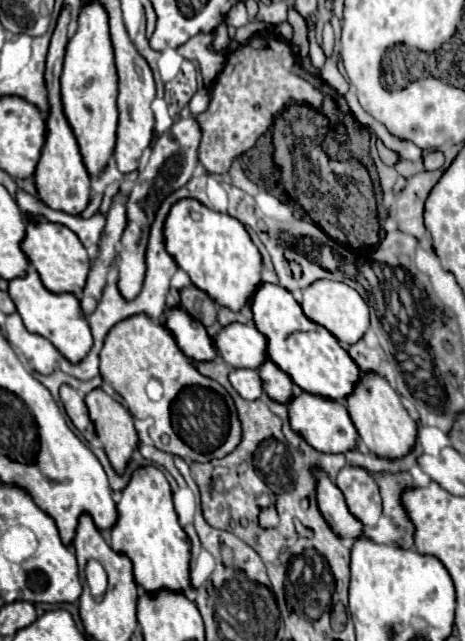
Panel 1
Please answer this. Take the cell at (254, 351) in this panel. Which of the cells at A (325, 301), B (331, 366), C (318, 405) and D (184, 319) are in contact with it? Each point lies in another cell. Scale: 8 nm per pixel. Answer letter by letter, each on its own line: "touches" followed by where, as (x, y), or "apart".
A: apart
B: touches (265, 337)
C: apart
D: touches (214, 344)

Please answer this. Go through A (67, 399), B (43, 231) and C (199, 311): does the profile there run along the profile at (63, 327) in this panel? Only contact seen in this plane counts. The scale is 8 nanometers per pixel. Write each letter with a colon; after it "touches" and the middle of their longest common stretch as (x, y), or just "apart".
A: apart
B: touches (49, 289)
C: apart

